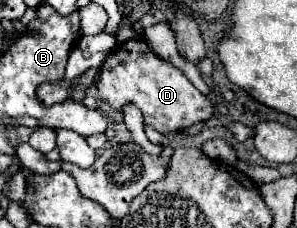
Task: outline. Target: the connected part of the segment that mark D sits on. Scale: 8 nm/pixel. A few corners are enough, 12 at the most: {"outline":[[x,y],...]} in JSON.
{"outline":[[145,37],[119,43],[95,89],[163,135],[213,115],[213,103]]}

